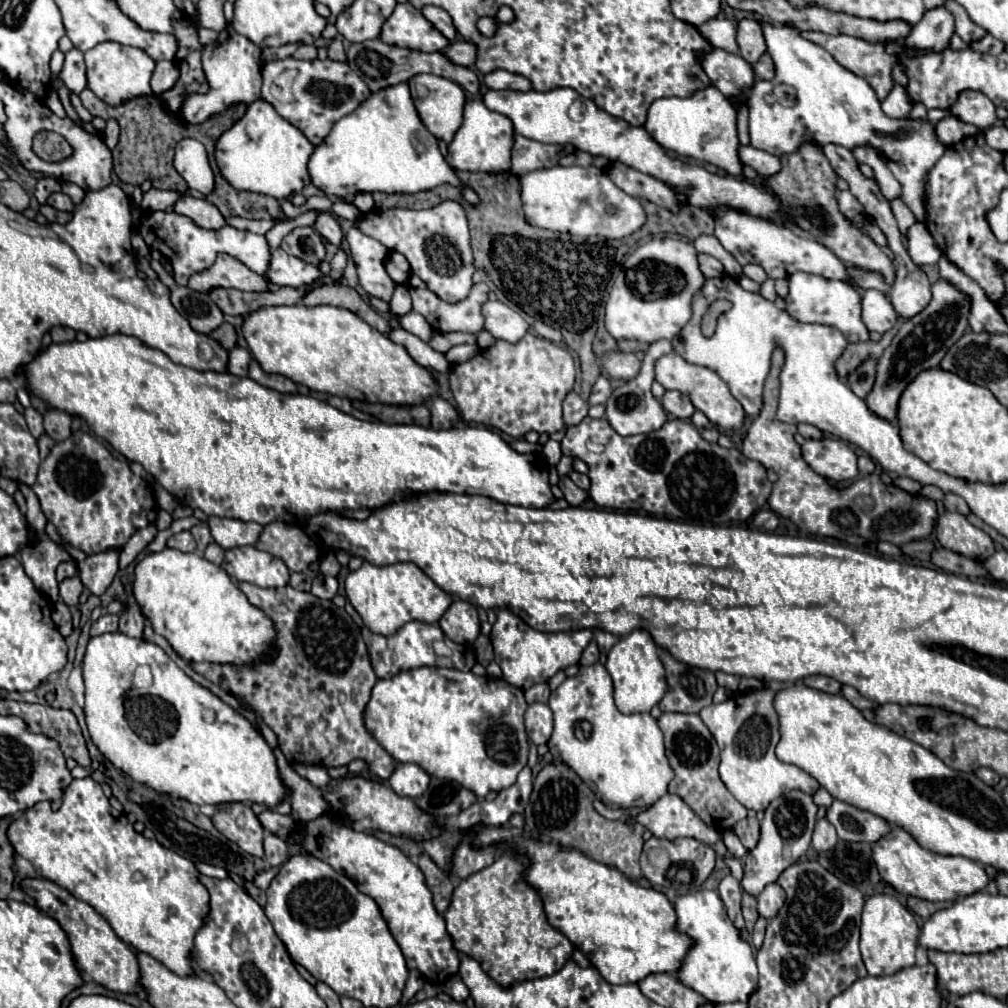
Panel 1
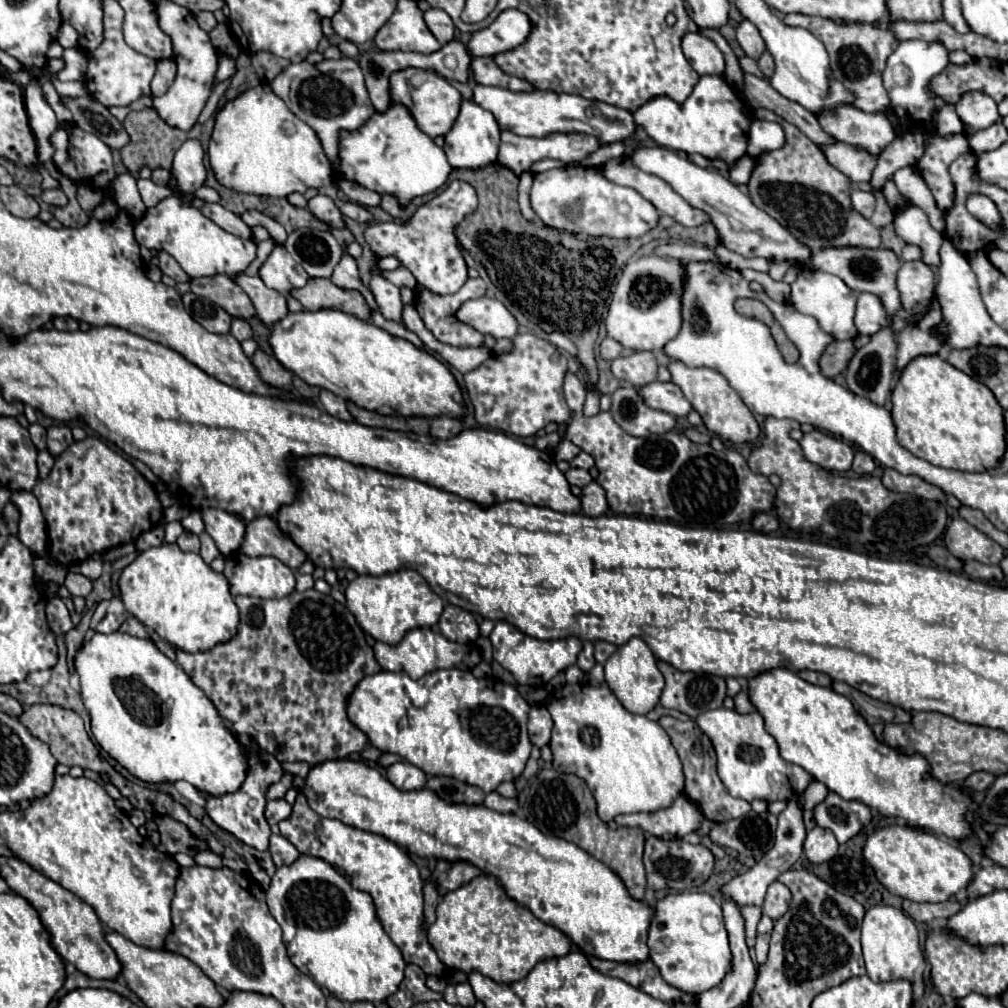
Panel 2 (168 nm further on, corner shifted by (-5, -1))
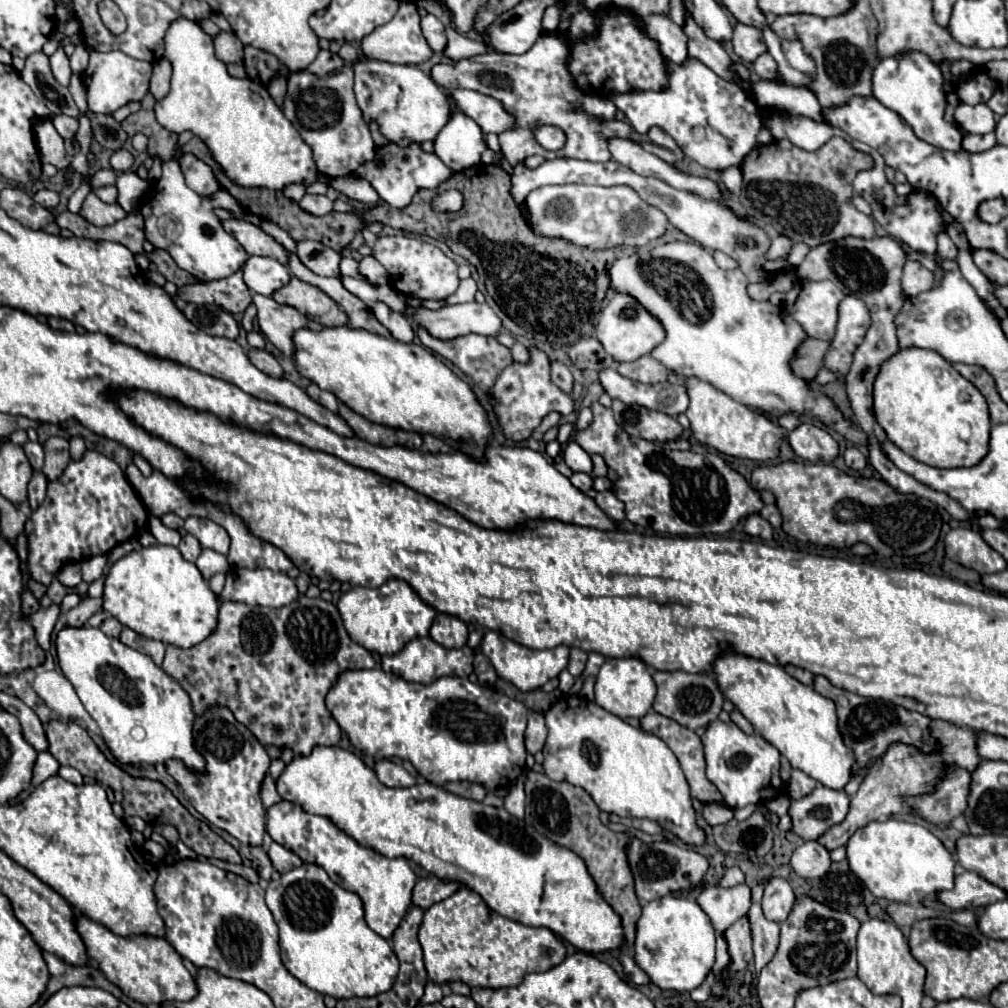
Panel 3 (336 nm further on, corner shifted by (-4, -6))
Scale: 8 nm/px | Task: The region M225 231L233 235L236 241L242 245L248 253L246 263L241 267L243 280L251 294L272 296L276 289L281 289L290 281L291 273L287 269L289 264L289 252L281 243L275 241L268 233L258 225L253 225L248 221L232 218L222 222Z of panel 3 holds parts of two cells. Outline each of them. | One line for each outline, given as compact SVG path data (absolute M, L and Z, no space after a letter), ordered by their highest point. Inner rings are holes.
M232 218L222 222L225 231L233 235L249 255L271 257L284 265L289 264L289 252L258 225Z
M249 255L241 267L243 280L251 294L272 296L290 281L287 266L271 257Z

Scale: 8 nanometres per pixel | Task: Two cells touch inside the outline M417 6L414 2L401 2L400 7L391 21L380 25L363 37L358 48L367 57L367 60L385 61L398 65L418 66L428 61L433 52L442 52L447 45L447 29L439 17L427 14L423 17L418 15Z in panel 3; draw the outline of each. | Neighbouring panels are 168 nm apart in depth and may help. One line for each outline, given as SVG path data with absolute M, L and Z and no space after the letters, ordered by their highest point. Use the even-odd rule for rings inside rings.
M401 2L391 21L380 25L377 29L374 29L373 33L369 33L357 43L358 48L362 51L361 53L367 57L367 60L385 61L385 63L398 65L418 66L428 61L433 56L433 51L423 37L421 16L418 14L414 2Z
M432 14L421 17L421 30L433 52L444 51L447 45L447 29L439 17Z

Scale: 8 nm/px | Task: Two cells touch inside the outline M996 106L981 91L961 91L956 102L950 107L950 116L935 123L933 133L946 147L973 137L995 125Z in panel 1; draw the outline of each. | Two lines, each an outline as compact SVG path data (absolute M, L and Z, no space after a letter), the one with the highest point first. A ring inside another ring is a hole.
M966 89L960 92L949 112L960 121L974 125L984 132L998 122L996 109L994 103L984 93Z
M950 114L950 116L945 117L939 123L935 123L933 133L935 133L936 139L940 143L943 143L946 147L951 147L966 139L966 137L979 135L981 129L969 123L964 123Z

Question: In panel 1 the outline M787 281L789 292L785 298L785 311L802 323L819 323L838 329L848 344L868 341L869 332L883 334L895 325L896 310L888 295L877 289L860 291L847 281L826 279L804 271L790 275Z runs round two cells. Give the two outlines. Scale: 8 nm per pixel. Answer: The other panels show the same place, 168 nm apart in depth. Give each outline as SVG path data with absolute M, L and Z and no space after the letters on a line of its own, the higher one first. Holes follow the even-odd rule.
M797 271L787 278L789 292L785 298L785 311L802 323L819 323L834 327L849 343L869 340L869 331L861 318L861 291L851 283L826 279L820 275Z
M866 289L861 291L861 318L869 332L883 334L894 327L897 314L887 294Z

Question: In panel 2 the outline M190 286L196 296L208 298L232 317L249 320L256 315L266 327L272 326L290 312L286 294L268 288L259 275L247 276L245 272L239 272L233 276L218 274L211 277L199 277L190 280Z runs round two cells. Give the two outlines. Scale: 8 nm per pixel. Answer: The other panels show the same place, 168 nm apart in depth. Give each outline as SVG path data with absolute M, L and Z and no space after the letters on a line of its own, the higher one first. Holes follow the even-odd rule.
M239 272L230 278L251 298L256 316L266 327L272 326L290 312L286 294L268 288L259 275L247 276L245 272Z
M218 274L193 278L190 280L190 286L196 296L208 298L234 318L249 320L256 315L251 298L236 282L232 281L230 276Z

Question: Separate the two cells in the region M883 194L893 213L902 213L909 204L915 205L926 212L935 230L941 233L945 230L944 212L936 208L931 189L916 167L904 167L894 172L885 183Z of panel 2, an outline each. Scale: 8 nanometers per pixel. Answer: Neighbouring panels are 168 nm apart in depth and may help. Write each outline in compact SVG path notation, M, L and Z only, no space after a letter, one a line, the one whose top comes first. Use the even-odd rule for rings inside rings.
M916 167L900 168L894 172L891 179L908 203L922 208L929 217L932 227L942 233L945 230L944 212L936 208L931 189L927 187L918 169Z
M891 178L885 183L883 194L887 199L887 204L893 209L893 213L902 213L904 209L907 209L908 201L901 195Z

